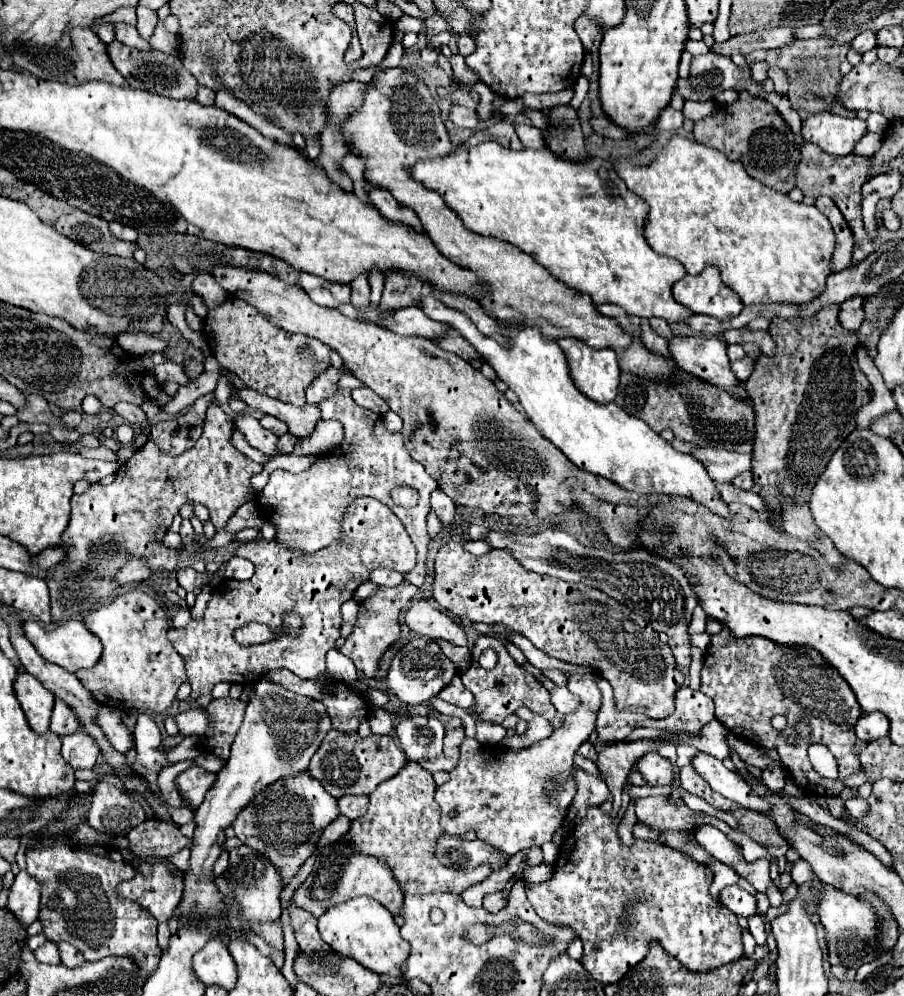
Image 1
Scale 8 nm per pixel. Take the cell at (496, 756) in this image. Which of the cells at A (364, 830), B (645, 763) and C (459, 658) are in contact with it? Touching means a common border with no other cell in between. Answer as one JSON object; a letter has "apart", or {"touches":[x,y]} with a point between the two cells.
{"A":{"touches":[439,810]},"B":"apart","C":"apart"}

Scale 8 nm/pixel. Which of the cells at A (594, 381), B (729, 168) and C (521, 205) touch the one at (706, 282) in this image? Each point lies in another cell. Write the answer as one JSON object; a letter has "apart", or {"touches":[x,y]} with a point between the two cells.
{"A":"apart","B":{"touches":[721,280]},"C":{"touches":[676,299]}}

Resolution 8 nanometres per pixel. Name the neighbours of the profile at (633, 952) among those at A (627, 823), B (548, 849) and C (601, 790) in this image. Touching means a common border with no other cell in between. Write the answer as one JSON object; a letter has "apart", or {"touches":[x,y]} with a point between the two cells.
{"A":{"touches":[619,837]},"B":{"touches":[558,855]},"C":{"touches":[585,815]}}

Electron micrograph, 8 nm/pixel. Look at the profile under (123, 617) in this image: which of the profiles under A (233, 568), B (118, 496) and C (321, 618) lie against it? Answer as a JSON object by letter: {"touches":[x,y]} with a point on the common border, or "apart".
{"A":"apart","B":{"touches":[103,603]},"C":{"touches":[178,653]}}

